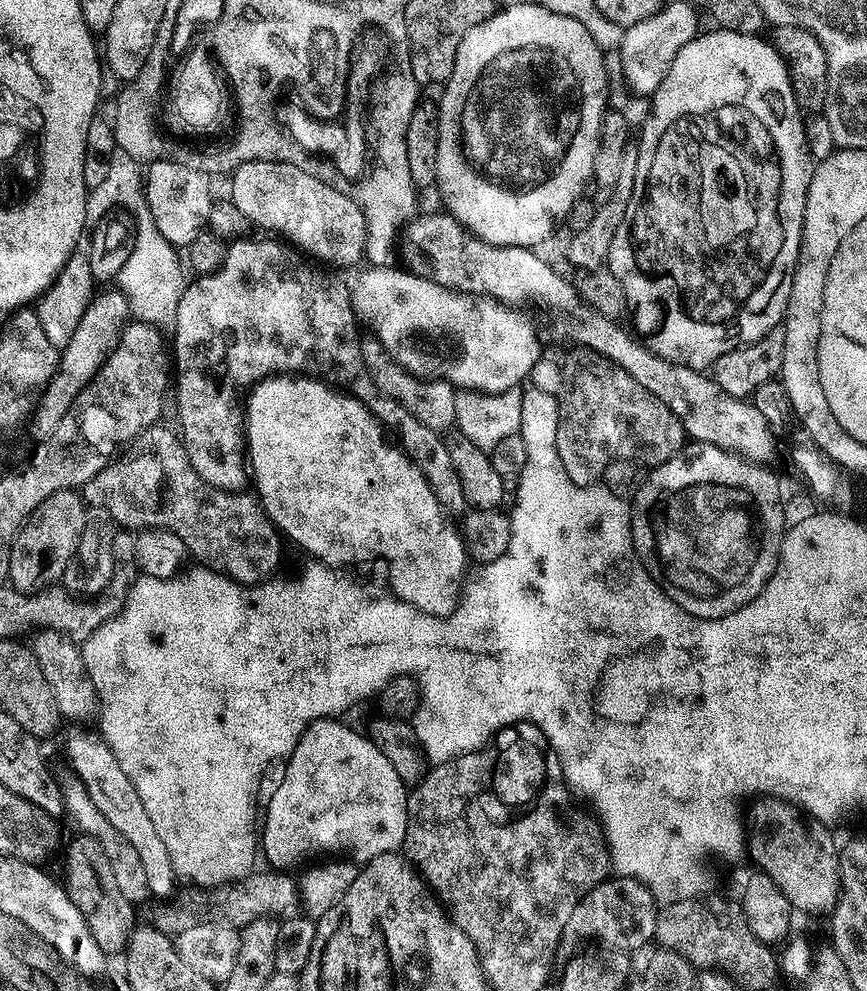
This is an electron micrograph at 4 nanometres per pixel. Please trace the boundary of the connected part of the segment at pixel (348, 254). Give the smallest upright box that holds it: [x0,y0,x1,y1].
[230,160,368,269]

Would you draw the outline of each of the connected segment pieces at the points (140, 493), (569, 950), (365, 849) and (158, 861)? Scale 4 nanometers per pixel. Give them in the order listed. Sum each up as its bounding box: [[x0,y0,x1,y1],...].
[[82,427,282,586],[556,876,658,962],[262,718,409,870],[68,736,177,896]]

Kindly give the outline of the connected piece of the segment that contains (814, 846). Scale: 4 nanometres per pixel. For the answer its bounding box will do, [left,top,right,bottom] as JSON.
[750,798,840,916]

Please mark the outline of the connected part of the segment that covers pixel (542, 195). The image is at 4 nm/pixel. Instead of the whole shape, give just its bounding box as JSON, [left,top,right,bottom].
[435,2,608,249]

